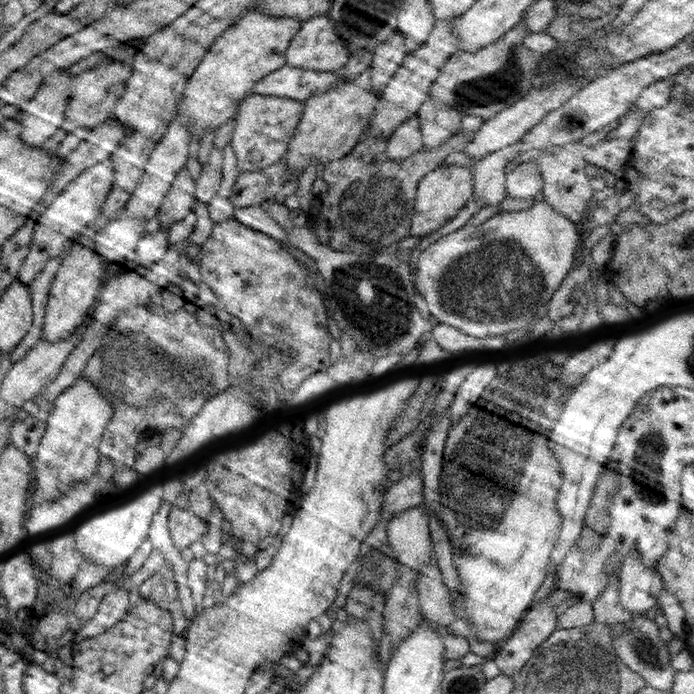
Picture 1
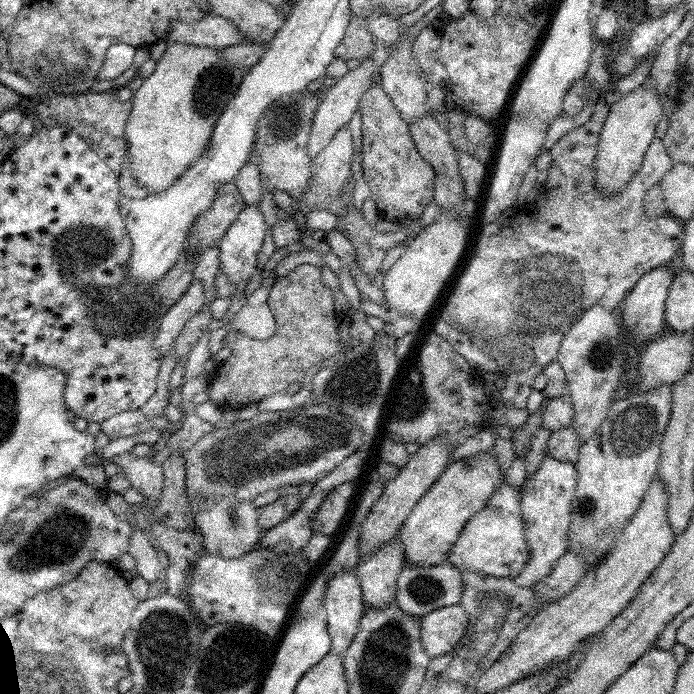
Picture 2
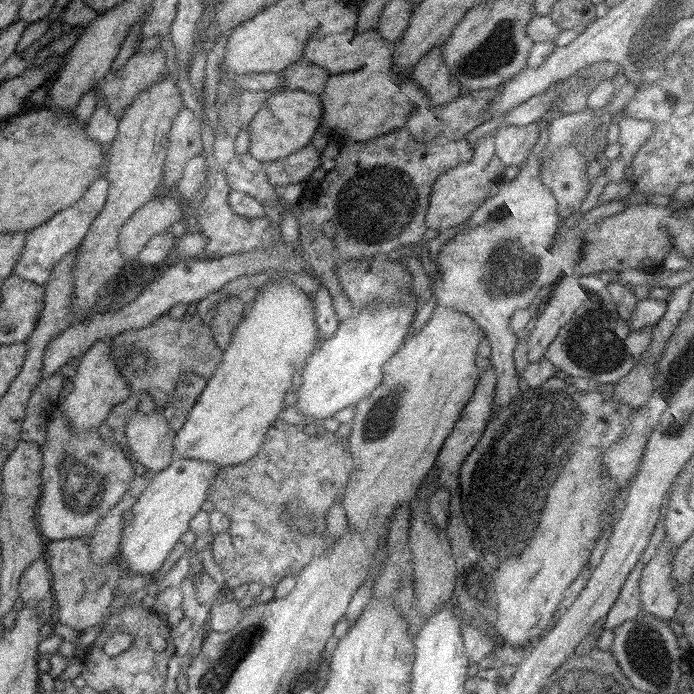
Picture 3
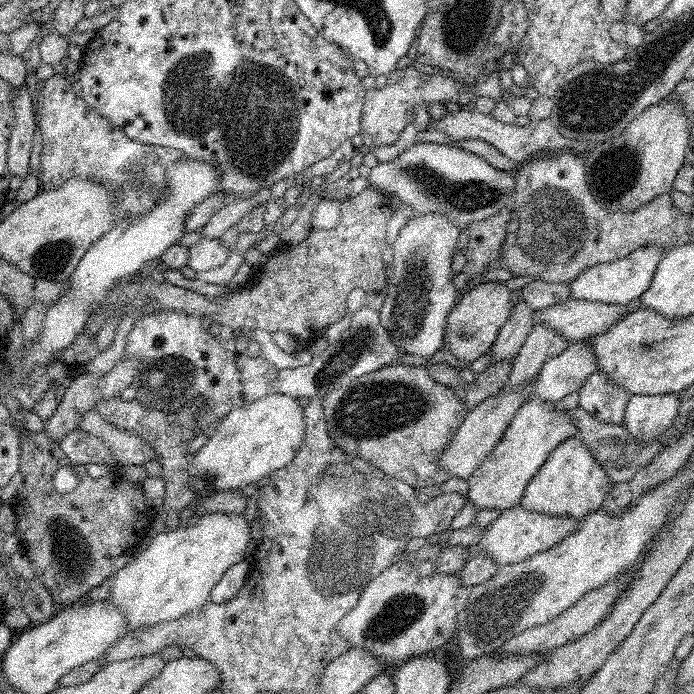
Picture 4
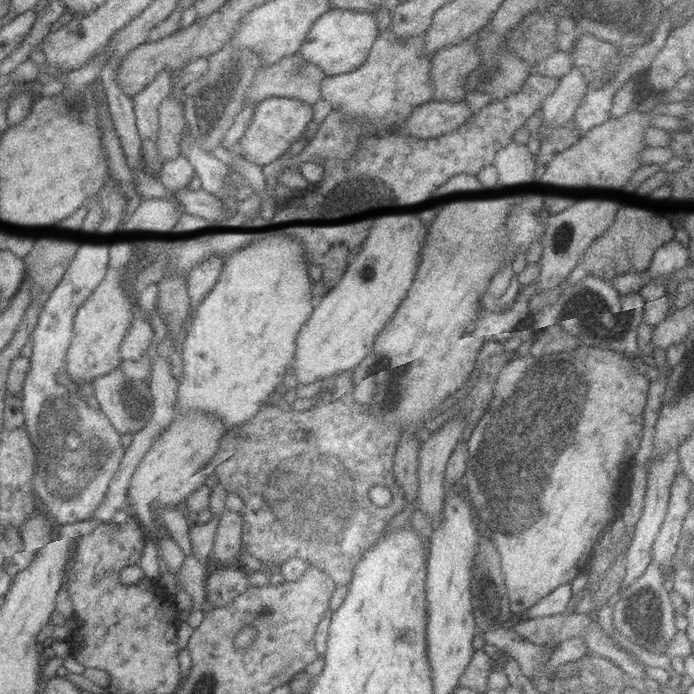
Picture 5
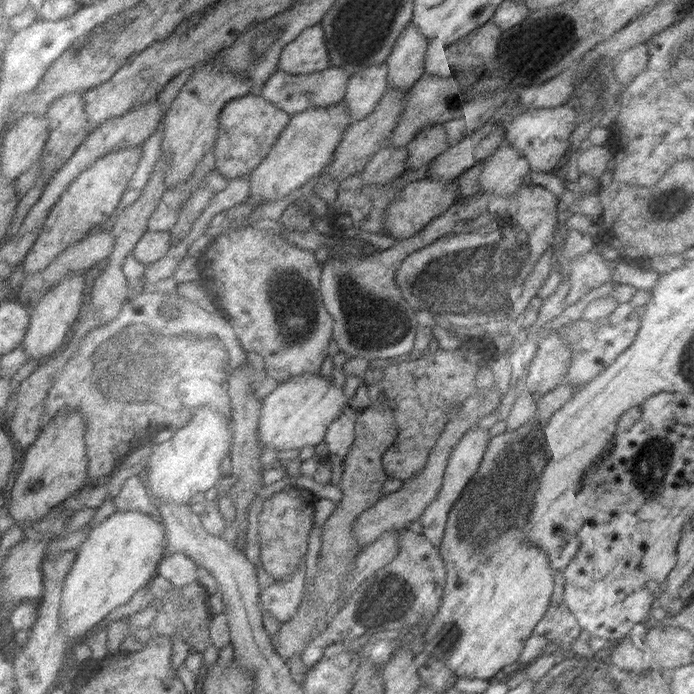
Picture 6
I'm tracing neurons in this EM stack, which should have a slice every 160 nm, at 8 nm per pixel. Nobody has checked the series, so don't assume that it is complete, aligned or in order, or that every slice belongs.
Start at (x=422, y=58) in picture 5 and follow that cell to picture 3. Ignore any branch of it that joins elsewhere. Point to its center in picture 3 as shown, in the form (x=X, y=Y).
(x=361, y=105)

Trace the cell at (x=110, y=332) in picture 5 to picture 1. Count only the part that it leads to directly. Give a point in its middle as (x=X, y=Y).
(x=69, y=450)

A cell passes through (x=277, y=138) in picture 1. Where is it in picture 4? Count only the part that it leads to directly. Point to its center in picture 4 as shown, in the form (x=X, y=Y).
(x=570, y=483)

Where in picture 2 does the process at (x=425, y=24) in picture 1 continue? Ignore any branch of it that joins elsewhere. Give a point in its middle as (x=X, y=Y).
(x=342, y=602)

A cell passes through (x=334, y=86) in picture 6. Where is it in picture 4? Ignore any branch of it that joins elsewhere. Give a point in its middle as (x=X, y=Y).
(x=601, y=398)

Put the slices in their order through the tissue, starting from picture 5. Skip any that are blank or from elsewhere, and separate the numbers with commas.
5, 3, 1, 6, 2, 4

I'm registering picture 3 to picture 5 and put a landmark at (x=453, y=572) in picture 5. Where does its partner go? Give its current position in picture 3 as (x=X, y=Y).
(x=451, y=593)

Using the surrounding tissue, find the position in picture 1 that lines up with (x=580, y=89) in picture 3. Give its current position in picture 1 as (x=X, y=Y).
(x=595, y=116)

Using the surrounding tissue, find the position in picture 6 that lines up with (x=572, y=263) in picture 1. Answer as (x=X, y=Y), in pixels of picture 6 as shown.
(x=560, y=230)

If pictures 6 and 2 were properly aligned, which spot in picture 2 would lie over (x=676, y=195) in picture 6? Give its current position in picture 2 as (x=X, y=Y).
(x=55, y=550)

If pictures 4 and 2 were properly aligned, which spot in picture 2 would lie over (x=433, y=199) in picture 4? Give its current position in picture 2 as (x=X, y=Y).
(x=228, y=464)

